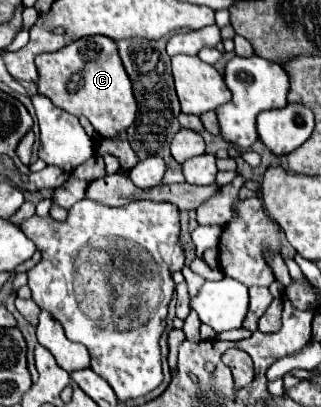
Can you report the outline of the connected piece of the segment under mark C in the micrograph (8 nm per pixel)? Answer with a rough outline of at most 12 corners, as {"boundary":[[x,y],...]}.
{"boundary":[[116,40],[38,56],[38,92],[104,138],[138,104]]}

